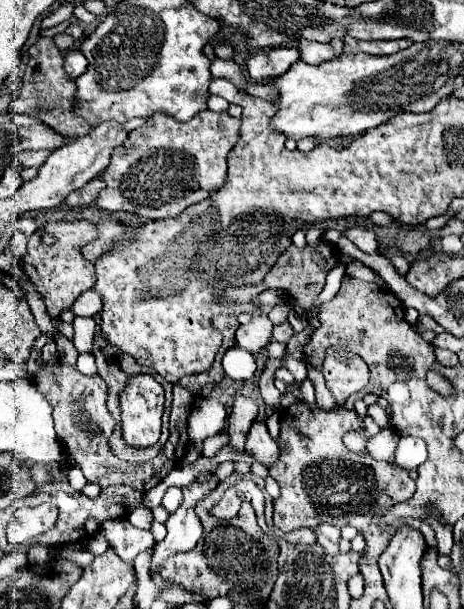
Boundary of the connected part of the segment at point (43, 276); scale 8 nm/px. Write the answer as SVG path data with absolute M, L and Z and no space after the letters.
M54 221L46 225L46 231L50 231L58 243L56 243L56 257L46 257L46 261L24 261L24 271L26 275L34 281L38 291L44 295L44 303L48 307L48 313L52 317L60 315L66 307L72 307L76 297L90 289L94 285L94 263L86 261L80 253L80 249L94 239L96 235L96 225L92 221Z

